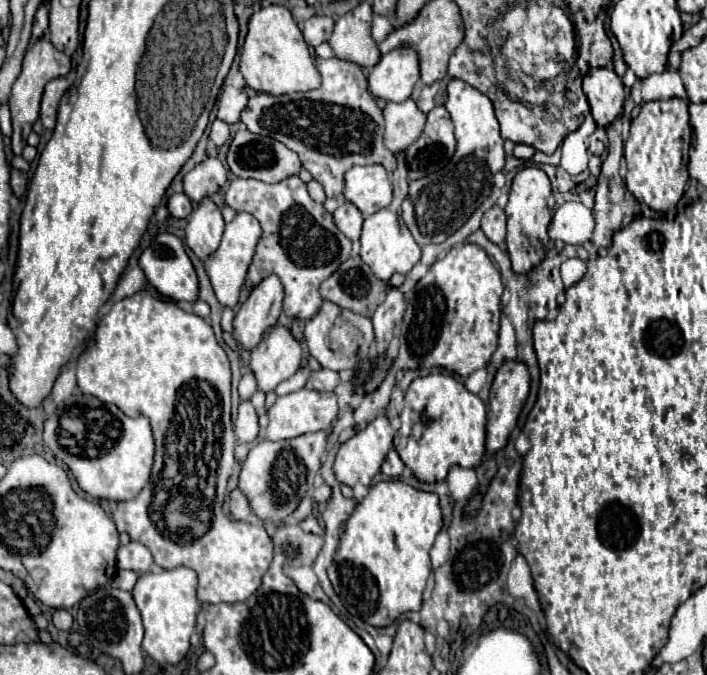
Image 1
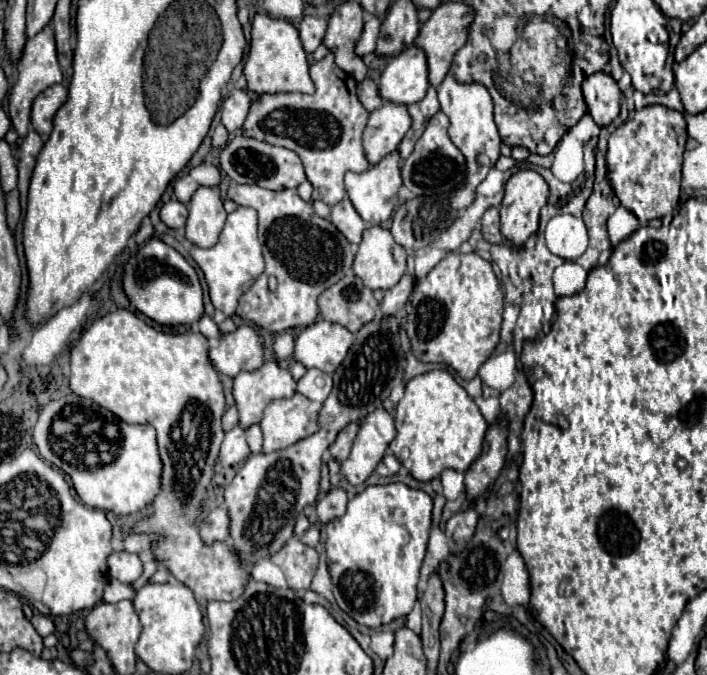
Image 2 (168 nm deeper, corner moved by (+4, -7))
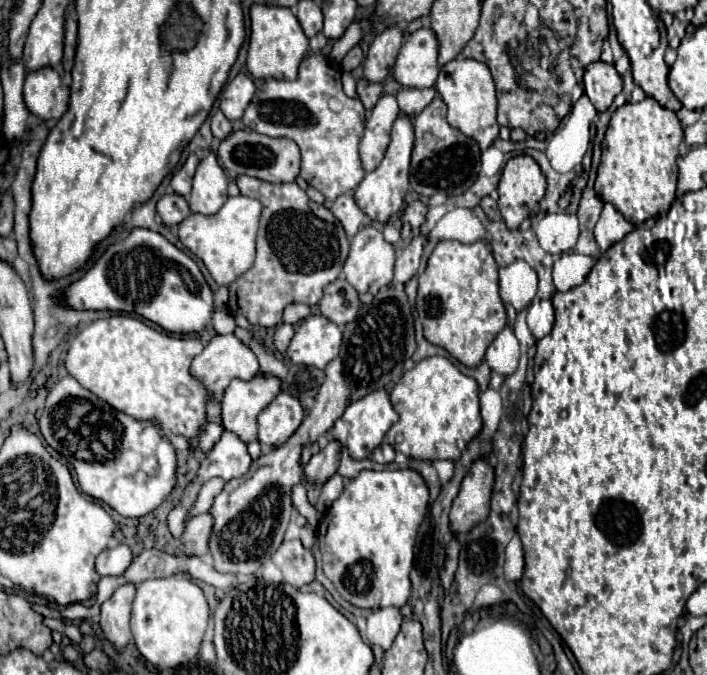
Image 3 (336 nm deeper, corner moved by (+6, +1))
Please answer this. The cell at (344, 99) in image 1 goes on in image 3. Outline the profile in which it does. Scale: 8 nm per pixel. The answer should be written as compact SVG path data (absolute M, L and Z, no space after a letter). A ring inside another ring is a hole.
M310 54L302 60L298 78L296 80L276 80L270 78L262 84L262 88L256 90L252 102L248 104L242 122L246 128L266 134L270 138L290 138L300 146L302 152L302 170L300 176L314 188L318 188L326 200L336 200L338 196L346 192L354 192L354 188L362 182L362 176L366 174L360 156L358 156L358 142L364 134L364 106L360 100L348 98L342 92L342 80L340 80L340 68L330 62L322 54Z

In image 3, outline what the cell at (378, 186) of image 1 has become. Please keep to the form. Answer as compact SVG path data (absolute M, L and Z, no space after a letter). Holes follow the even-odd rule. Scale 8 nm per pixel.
M400 114L394 122L392 128L392 140L390 146L386 150L384 160L380 162L380 166L366 174L364 180L360 182L360 186L354 192L356 204L360 210L364 210L372 220L378 222L388 222L392 214L396 214L402 204L404 204L404 196L408 190L408 172L410 172L410 154L412 154L412 146L414 146L414 126L412 126L412 118L408 114Z

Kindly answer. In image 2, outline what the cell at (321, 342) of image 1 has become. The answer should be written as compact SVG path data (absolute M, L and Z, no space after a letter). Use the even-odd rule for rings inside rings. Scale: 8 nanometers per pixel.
M318 320L304 328L296 340L294 356L306 368L318 368L334 374L352 346L354 334L344 326L328 320Z

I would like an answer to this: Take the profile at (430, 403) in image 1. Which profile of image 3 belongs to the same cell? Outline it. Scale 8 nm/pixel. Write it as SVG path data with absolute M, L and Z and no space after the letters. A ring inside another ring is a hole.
M432 356L408 370L390 392L400 420L388 430L386 438L396 452L418 460L452 460L462 456L466 444L480 434L482 416L478 404L478 382L464 376L448 358Z

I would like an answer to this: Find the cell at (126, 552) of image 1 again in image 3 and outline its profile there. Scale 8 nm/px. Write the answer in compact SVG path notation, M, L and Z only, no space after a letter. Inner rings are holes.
M118 544L114 548L104 550L96 558L96 572L100 576L122 576L130 564L132 564L130 548L124 544Z

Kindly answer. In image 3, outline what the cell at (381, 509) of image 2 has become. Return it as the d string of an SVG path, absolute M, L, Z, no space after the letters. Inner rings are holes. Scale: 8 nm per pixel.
M362 470L348 482L342 496L330 506L318 524L318 548L322 554L322 570L332 580L342 598L358 608L404 606L410 596L410 568L414 560L414 540L418 526L429 512L429 491L424 478L416 470Z

